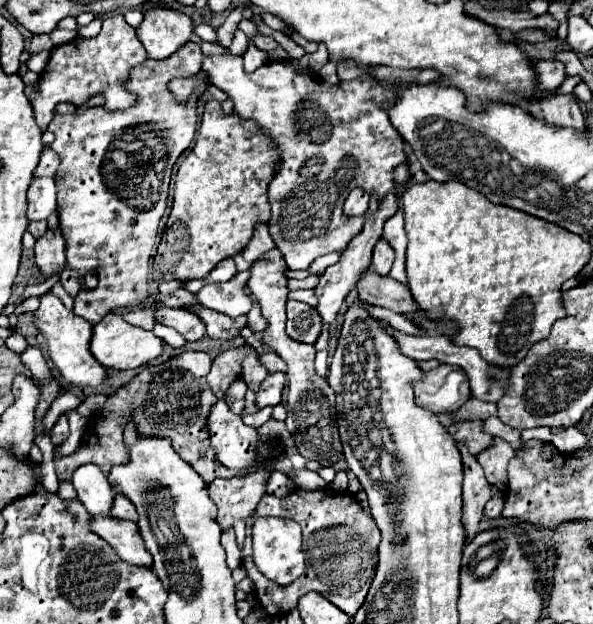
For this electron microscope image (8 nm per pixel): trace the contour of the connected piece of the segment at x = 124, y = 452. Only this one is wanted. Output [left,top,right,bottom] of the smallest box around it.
[54,352,246,484]

